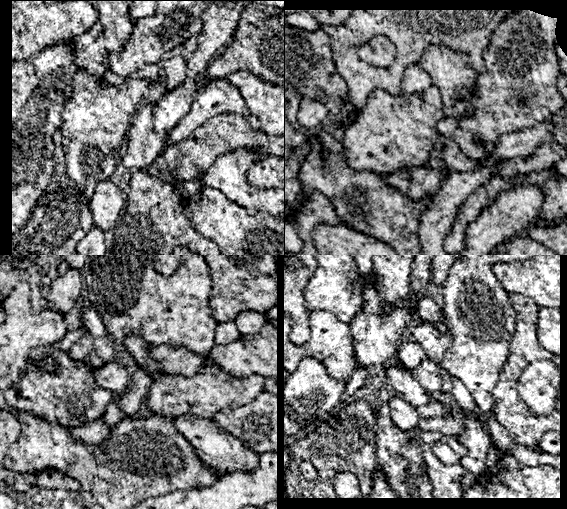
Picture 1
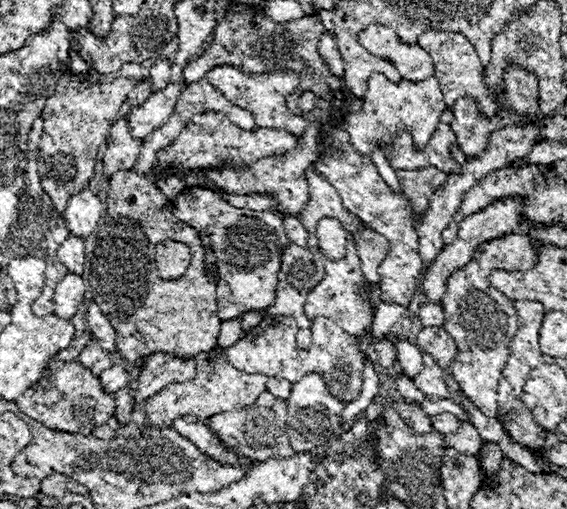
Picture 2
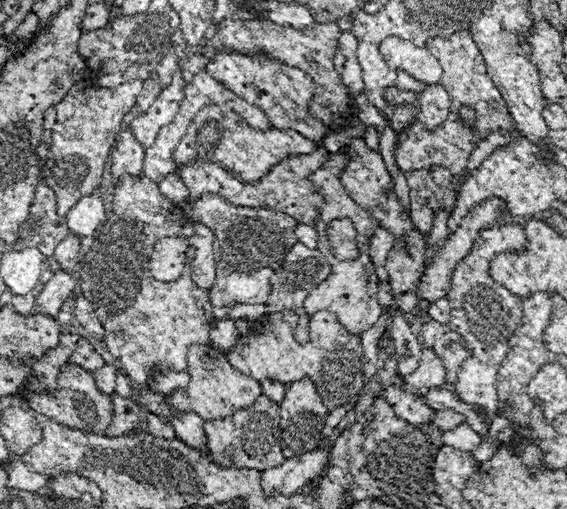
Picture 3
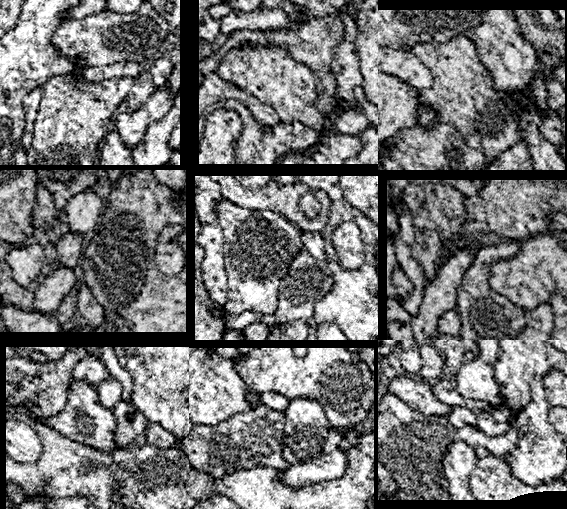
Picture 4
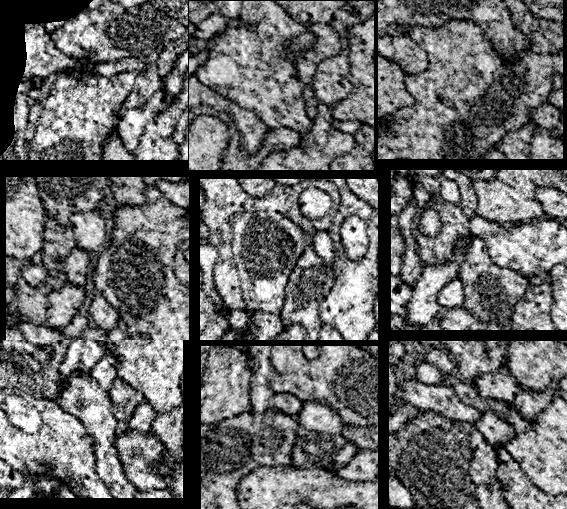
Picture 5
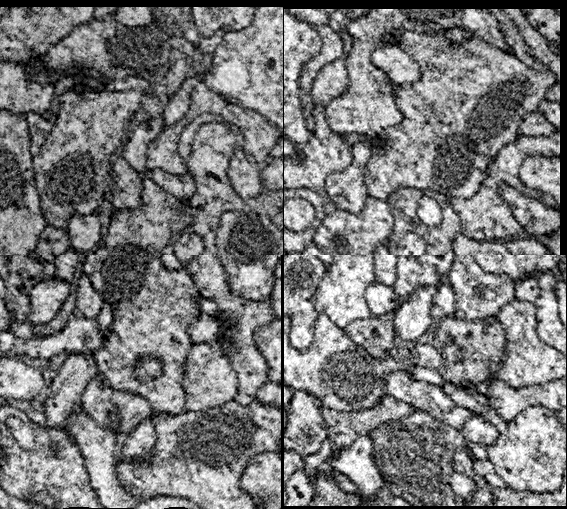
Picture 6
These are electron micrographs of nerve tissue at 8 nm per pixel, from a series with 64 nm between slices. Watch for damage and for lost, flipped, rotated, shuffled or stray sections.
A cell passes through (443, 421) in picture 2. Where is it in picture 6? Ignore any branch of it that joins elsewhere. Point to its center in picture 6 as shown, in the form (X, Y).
(477, 431)

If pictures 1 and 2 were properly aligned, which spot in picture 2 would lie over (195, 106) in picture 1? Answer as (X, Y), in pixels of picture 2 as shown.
(178, 107)

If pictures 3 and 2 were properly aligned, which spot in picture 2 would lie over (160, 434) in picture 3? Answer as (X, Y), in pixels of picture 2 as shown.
(154, 429)

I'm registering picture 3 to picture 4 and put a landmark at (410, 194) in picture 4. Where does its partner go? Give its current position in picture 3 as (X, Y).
(410, 182)

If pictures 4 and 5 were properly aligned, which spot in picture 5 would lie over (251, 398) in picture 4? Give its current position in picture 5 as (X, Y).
(263, 398)

